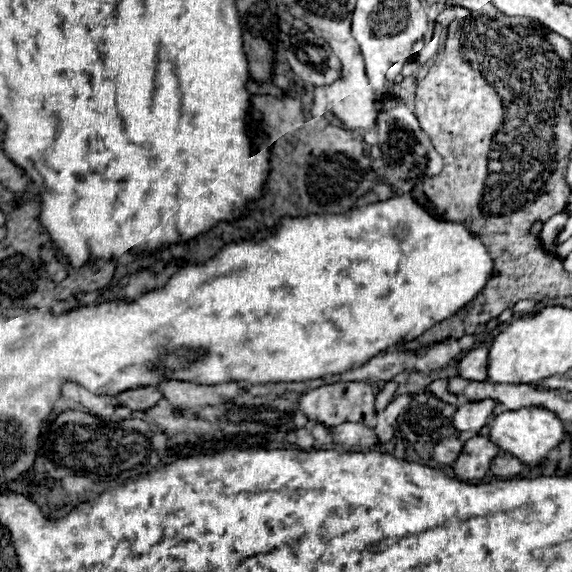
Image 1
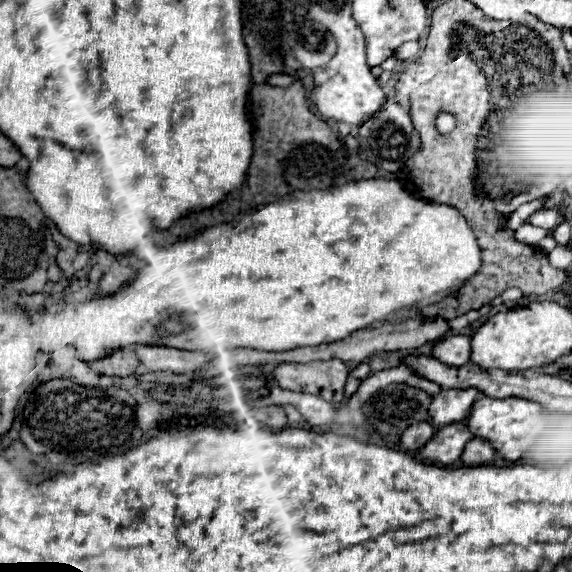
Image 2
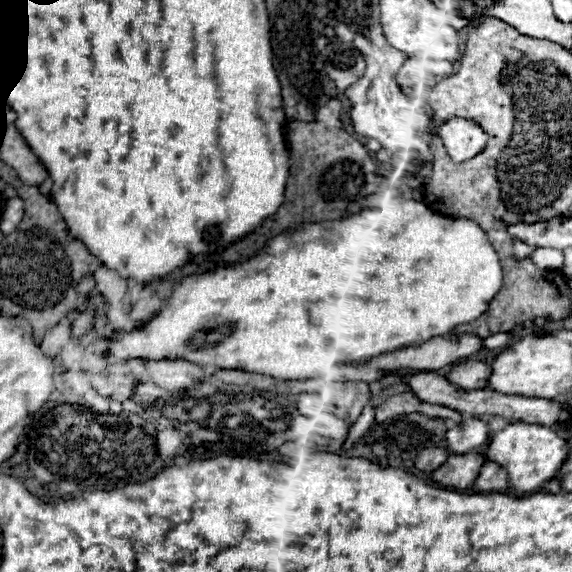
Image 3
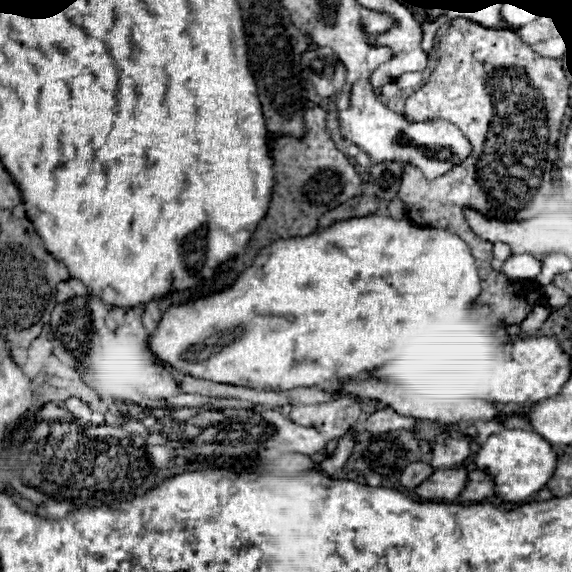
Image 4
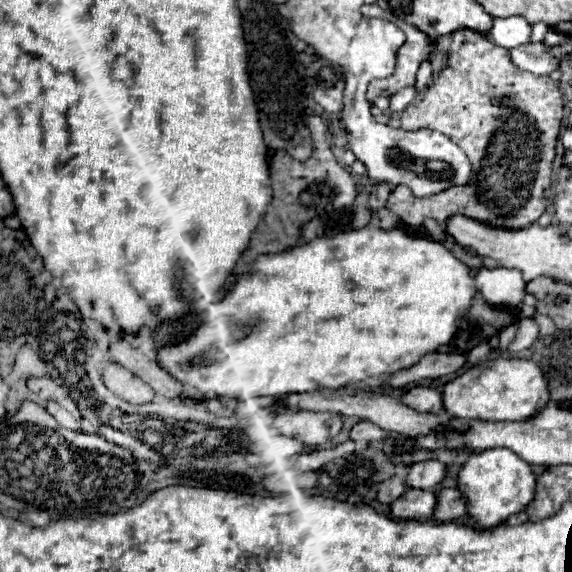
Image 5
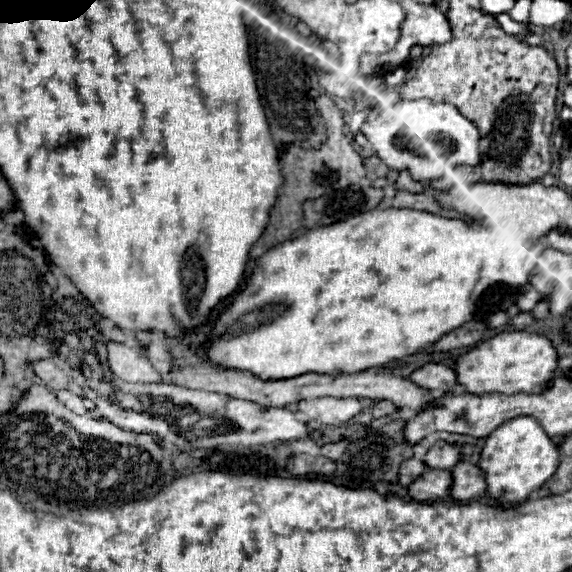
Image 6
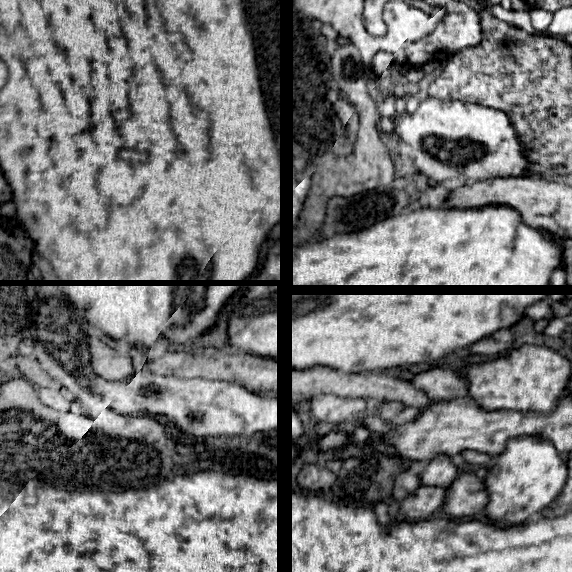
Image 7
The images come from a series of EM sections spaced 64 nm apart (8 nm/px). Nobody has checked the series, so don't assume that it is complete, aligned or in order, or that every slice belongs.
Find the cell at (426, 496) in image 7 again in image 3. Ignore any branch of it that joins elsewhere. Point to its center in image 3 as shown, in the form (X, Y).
(460, 471)

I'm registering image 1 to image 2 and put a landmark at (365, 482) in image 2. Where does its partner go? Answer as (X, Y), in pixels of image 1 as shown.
(397, 500)

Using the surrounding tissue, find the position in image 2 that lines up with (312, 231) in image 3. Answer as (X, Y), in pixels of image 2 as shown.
(293, 203)

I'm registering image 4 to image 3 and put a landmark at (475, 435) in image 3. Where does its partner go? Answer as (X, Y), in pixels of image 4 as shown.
(464, 442)

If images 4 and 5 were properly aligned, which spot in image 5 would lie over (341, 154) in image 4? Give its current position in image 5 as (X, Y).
(333, 165)

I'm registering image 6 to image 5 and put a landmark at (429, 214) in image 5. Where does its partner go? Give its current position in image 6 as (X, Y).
(436, 189)

